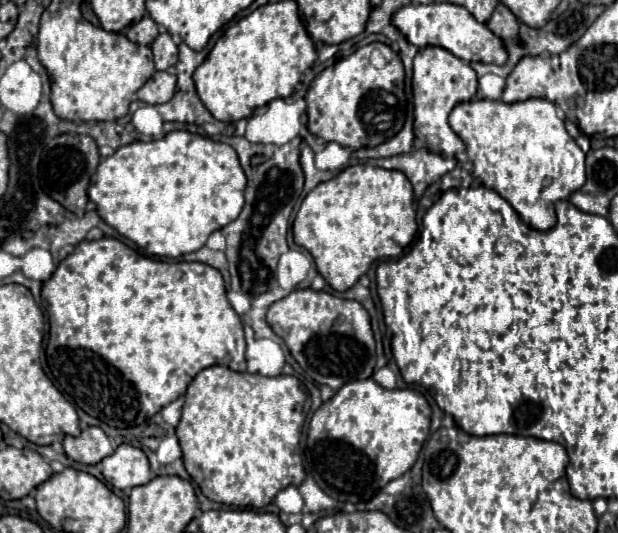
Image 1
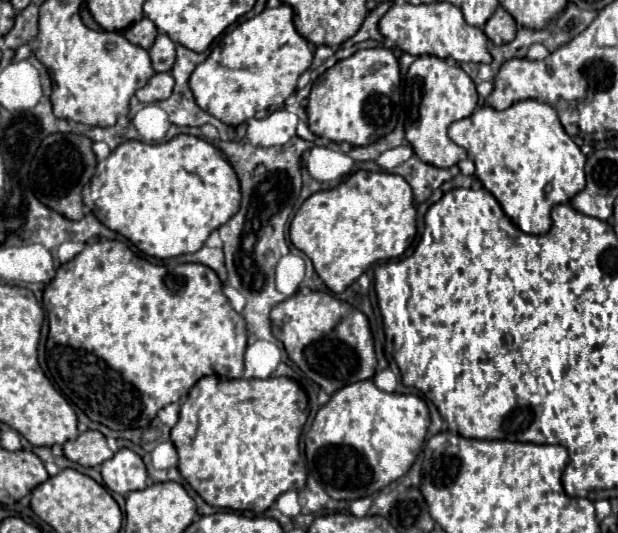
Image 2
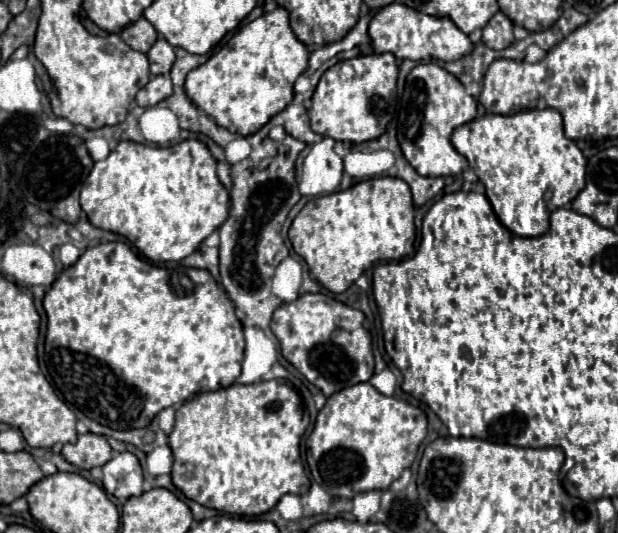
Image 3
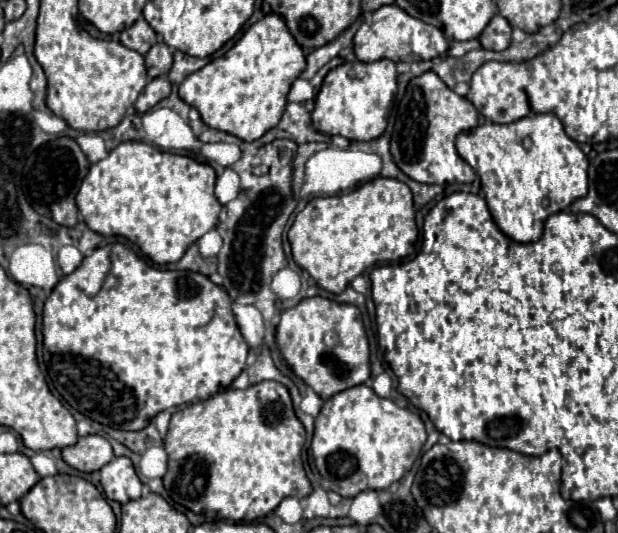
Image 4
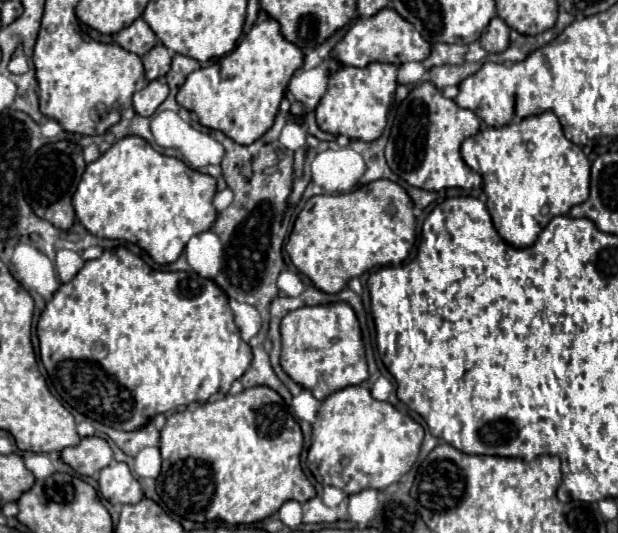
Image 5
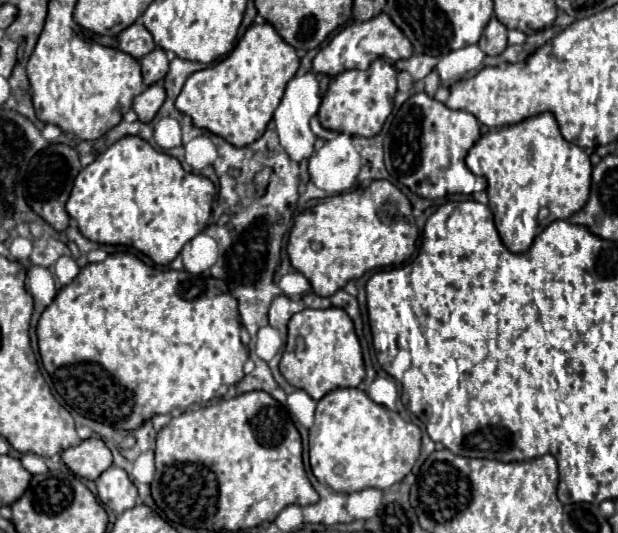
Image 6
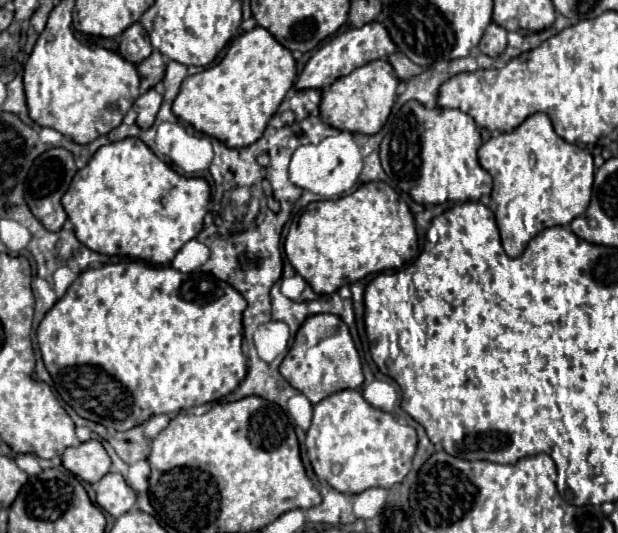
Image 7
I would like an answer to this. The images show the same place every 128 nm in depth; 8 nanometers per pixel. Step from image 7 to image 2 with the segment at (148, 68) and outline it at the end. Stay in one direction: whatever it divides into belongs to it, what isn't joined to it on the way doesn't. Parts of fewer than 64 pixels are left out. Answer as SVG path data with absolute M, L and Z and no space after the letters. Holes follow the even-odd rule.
M160 34L148 52L150 52L152 66L156 72L170 72L172 70L174 60L176 60L176 46L166 34Z

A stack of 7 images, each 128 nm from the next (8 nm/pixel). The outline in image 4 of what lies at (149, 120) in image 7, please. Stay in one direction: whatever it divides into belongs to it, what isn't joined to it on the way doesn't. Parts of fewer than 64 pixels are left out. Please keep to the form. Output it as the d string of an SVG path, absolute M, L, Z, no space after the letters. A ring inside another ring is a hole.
M158 76L158 78L150 80L150 82L146 84L146 88L140 92L140 96L138 96L136 104L134 104L136 110L138 110L140 114L148 112L148 110L154 108L160 100L164 100L164 98L170 94L170 90L172 90L172 86L170 86L170 80L168 80L166 76Z

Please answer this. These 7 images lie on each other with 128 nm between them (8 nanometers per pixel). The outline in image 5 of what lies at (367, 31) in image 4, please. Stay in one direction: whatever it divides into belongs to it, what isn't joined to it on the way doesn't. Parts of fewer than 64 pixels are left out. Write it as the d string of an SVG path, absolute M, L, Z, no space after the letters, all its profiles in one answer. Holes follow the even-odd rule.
M384 8L376 16L370 18L358 18L346 36L336 44L334 48L334 58L342 64L364 68L370 62L390 62L390 64L404 64L410 60L426 60L430 56L430 44L404 20L396 10Z

